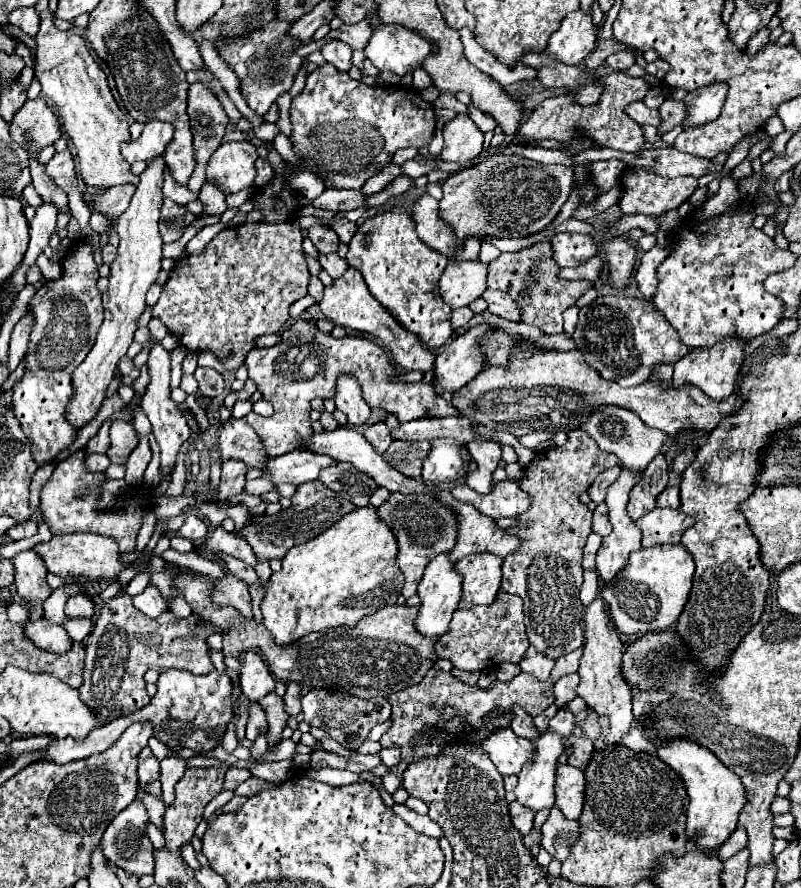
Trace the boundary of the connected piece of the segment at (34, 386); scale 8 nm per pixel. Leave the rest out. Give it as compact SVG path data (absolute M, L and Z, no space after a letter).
M80 240L62 258L62 276L46 282L28 304L36 316L36 324L32 326L26 352L26 374L12 388L12 408L32 444L32 458L38 466L54 462L78 436L78 428L66 420L66 408L72 398L72 372L90 352L104 318L96 280L98 264L94 262L92 248Z

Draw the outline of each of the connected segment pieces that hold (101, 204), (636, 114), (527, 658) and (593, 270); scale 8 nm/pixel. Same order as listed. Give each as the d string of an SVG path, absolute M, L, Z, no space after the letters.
M124 184L124 186L112 186L108 188L102 196L98 196L96 200L96 206L98 210L106 216L106 218L118 218L130 204L130 198L134 194L134 184Z
M636 102L636 104L630 104L630 108L626 108L628 116L634 118L638 124L650 124L650 126L660 126L660 112L658 110L650 110L644 102Z
M530 646L530 648L526 650L522 662L520 662L520 668L522 668L522 672L532 674L532 676L538 678L540 682L546 682L546 680L550 678L550 672L552 672L554 664L556 664L556 662L550 660L546 654L536 652L536 648Z
M594 256L592 260L586 260L584 264L580 264L576 268L562 268L560 278L564 278L564 280L588 280L588 282L596 282L596 280L600 280L600 270L602 268L604 268L602 256Z

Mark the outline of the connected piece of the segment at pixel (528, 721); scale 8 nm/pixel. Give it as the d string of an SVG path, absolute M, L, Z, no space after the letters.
M516 708L514 720L512 720L510 728L512 728L518 736L524 736L524 738L528 738L528 740L532 740L532 742L536 742L536 740L542 736L542 732L534 726L532 718L530 718L522 708Z

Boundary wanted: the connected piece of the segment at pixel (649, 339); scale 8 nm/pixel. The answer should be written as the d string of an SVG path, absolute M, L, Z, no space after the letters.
M598 296L594 304L580 310L580 322L572 334L588 364L606 380L616 380L620 386L636 386L646 382L658 364L672 364L688 354L688 346L680 344L674 328L652 306L650 300L632 296Z

